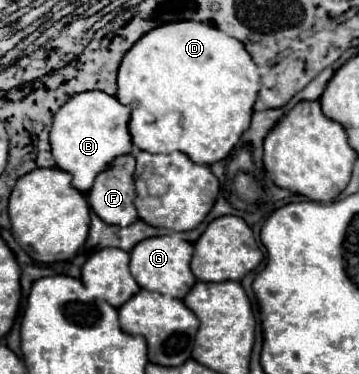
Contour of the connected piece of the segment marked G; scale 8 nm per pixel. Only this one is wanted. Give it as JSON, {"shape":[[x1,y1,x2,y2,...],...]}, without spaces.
{"shape":[[177,234,153,236,147,240,141,240,131,250,131,266,133,266,131,274,135,276,137,284,145,290,159,292,171,298,183,298,195,284,195,276,189,268,191,256,193,256,193,244,187,240,181,240]]}

